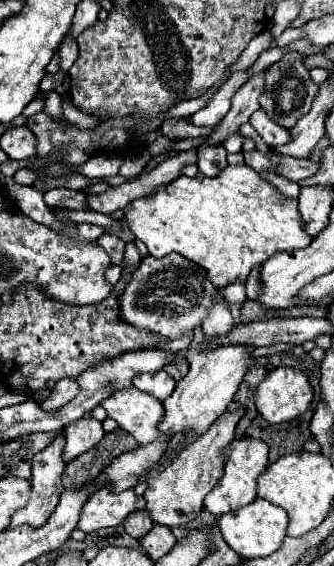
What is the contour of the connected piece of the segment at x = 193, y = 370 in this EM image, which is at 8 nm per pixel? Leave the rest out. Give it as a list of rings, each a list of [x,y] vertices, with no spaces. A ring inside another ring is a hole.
[[[245,344],[219,346],[211,352],[193,354],[189,360],[187,376],[177,382],[173,394],[163,404],[165,418],[161,422],[161,430],[173,434],[183,430],[193,430],[195,434],[205,432],[227,410],[229,402],[235,398],[249,362],[251,362],[251,354]]]

